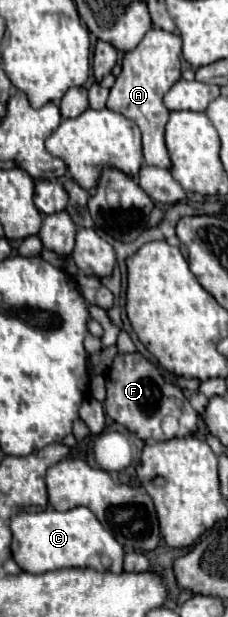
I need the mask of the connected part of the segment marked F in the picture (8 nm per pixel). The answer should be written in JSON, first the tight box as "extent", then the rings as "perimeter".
{"extent":[104,353,198,441],"perimeter":[[[140,353],[116,355],[106,381],[104,411],[110,419],[124,425],[128,431],[144,441],[164,441],[162,419],[168,415],[178,421],[176,437],[186,437],[198,431],[198,413],[192,409],[190,401],[186,401],[182,389],[164,381],[158,367]]]}

